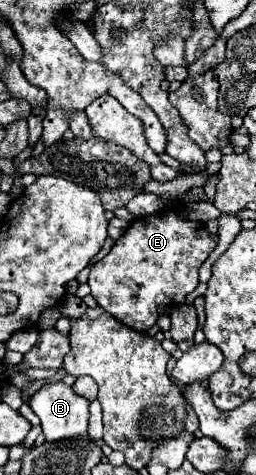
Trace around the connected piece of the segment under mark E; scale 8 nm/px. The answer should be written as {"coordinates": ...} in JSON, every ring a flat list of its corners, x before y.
{"coordinates":[[173,206,164,208,160,214,154,214,154,216,136,218,130,222,128,230,116,240,112,250,92,266,92,272,88,278,92,296,114,318,118,318,120,322,124,322,134,330,146,332,150,326,156,324,160,306,184,304,186,296,198,286,198,268,216,248,216,244,218,244,218,238,210,234,202,222,180,218,179,211,175,211]]}

